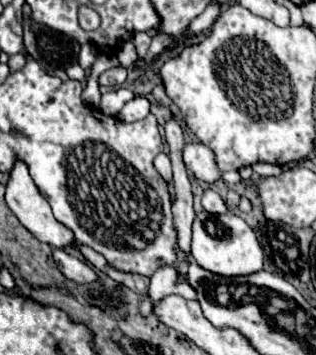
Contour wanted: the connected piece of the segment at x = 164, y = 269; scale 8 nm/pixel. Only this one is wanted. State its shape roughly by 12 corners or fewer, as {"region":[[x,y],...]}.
{"region":[[161,263],[151,275],[151,301],[165,295],[195,299],[187,281],[177,283],[177,271]]}

